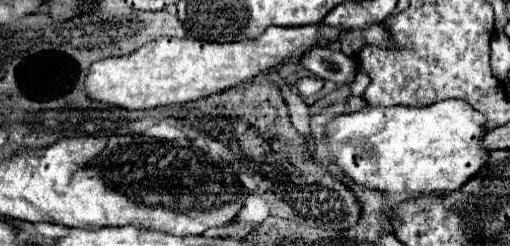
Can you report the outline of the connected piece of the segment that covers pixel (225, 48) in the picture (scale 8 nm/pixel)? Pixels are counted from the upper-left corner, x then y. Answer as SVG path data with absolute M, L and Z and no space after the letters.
M318 23L304 27L268 27L260 37L236 43L208 43L192 37L160 37L142 45L130 55L94 61L88 69L84 91L92 101L102 101L128 111L180 105L220 93L226 87L242 85L244 81L266 73L278 63L294 61L296 55L314 45L328 45L330 39L338 39L340 31L342 29L332 29L324 23Z

